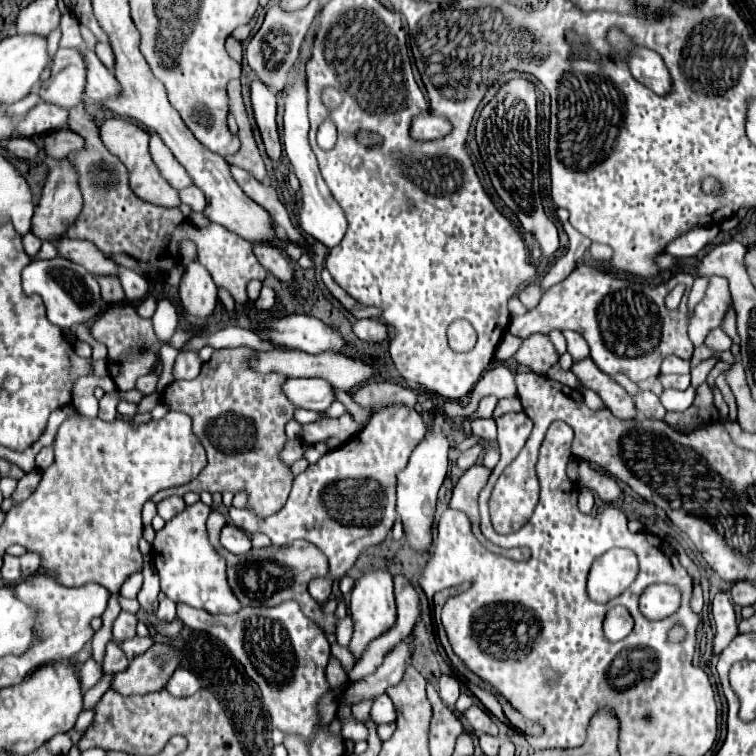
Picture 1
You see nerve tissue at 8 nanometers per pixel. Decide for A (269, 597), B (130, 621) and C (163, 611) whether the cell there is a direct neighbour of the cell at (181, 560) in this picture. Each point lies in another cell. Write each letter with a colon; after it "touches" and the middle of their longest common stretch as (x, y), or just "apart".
A: touches (224, 559)
B: apart
C: touches (170, 598)

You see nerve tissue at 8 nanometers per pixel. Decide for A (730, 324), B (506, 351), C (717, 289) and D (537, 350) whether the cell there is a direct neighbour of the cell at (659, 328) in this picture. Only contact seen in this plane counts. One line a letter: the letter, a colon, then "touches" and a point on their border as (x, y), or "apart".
A: apart
B: touches (514, 335)
C: touches (689, 337)
D: touches (535, 333)

